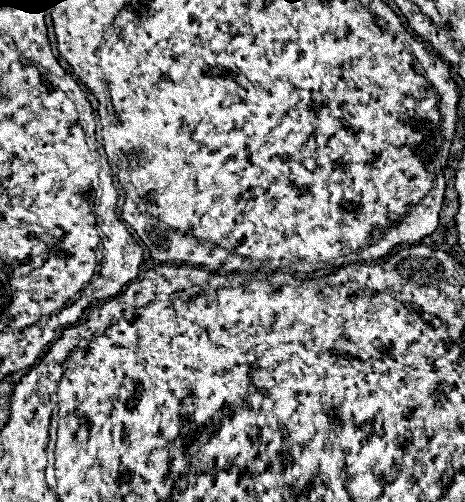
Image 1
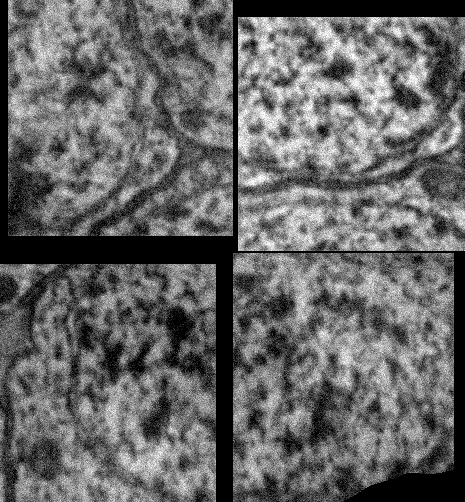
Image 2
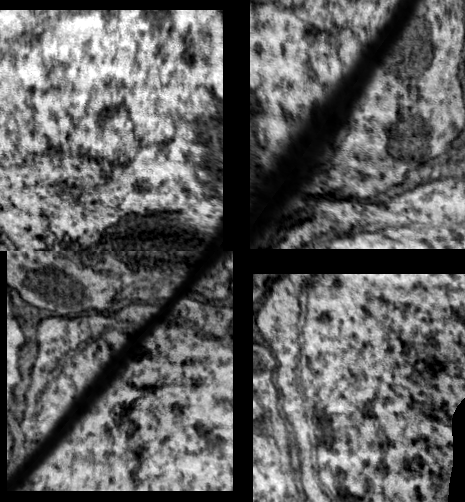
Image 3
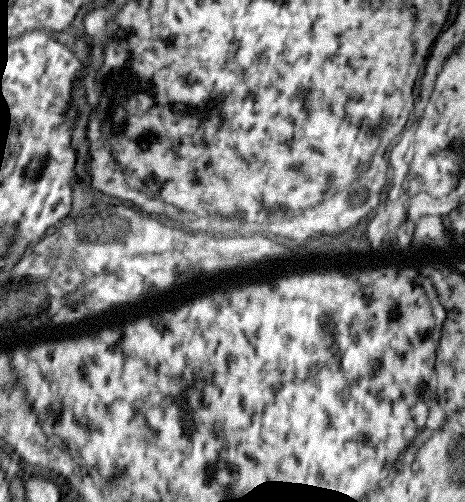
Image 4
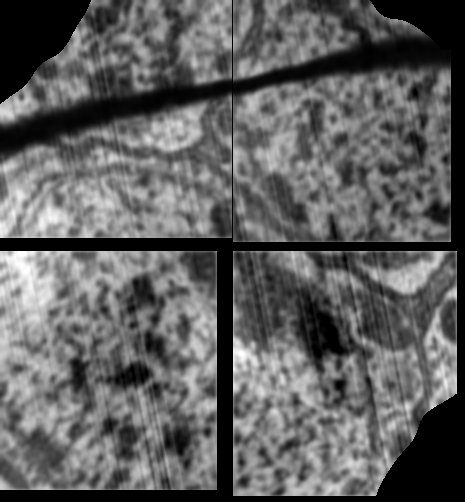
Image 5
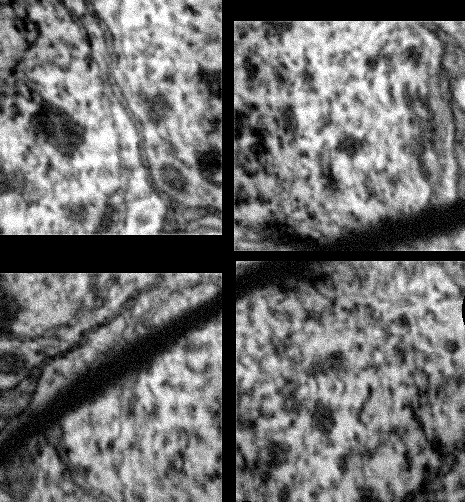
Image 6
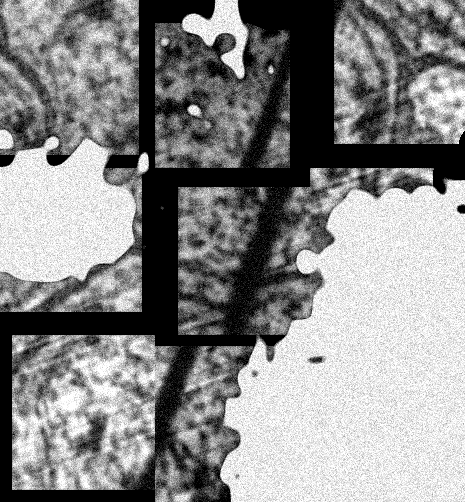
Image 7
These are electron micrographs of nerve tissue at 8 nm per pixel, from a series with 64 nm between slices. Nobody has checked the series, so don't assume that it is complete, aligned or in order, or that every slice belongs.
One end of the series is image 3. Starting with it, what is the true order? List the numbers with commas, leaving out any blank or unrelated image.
3, 5, 6, 4, 2, 7, 1

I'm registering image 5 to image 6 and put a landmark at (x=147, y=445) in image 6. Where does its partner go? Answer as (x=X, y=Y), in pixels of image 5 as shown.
(x=38, y=361)

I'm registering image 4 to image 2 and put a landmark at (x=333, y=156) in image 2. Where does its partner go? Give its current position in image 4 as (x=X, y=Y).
(x=214, y=207)

